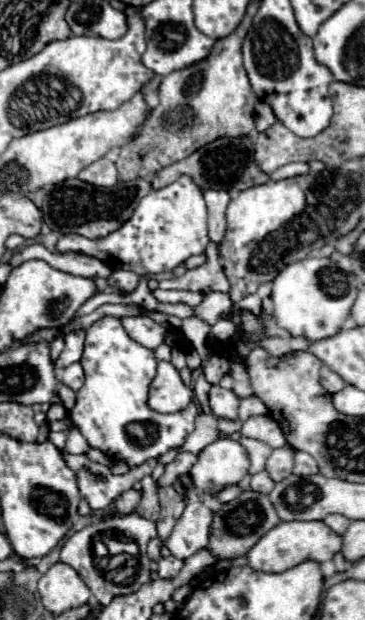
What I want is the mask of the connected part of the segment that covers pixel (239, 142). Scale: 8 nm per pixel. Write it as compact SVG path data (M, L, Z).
M238 136L238 138L218 138L210 144L206 144L204 148L196 150L194 154L190 154L188 158L174 162L166 168L162 168L160 172L154 174L152 178L152 188L164 188L168 184L172 184L174 180L178 180L182 174L188 174L202 190L226 190L226 192L242 192L248 190L252 186L258 184L266 184L270 178L268 174L260 172L260 168L256 166L254 160L254 144L250 136Z

